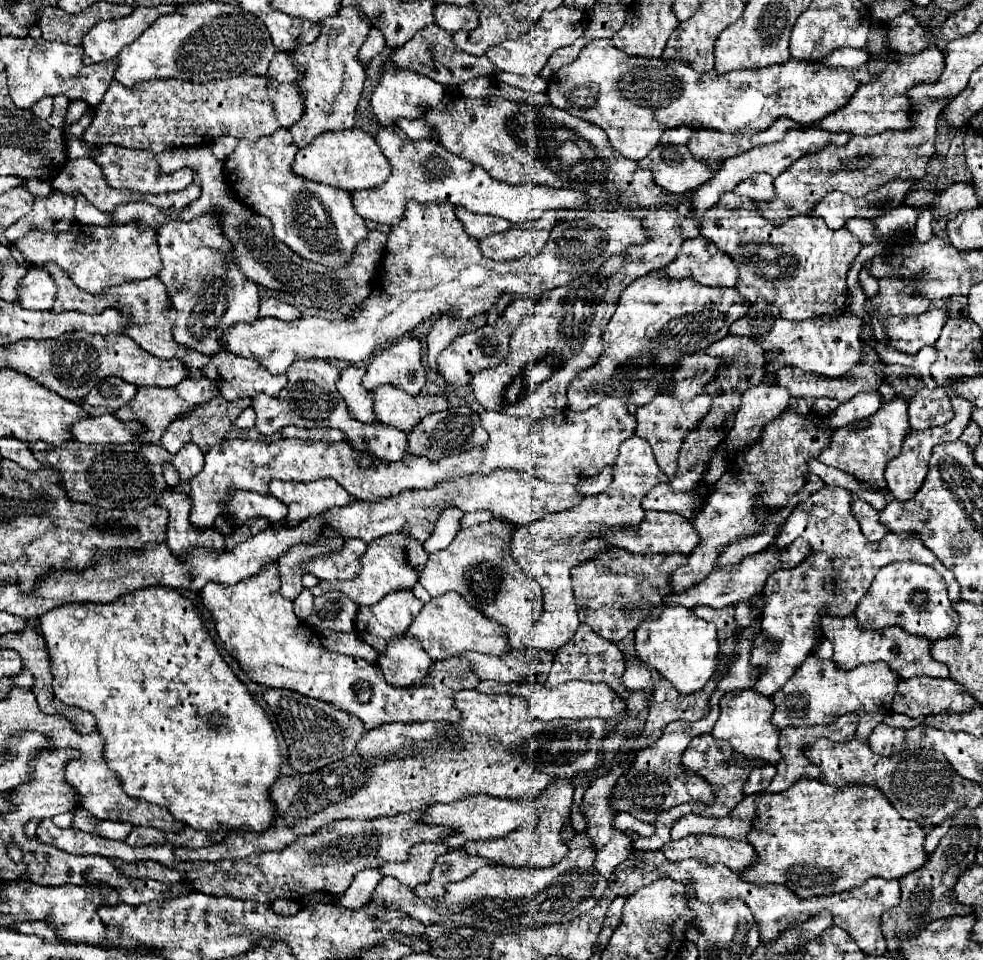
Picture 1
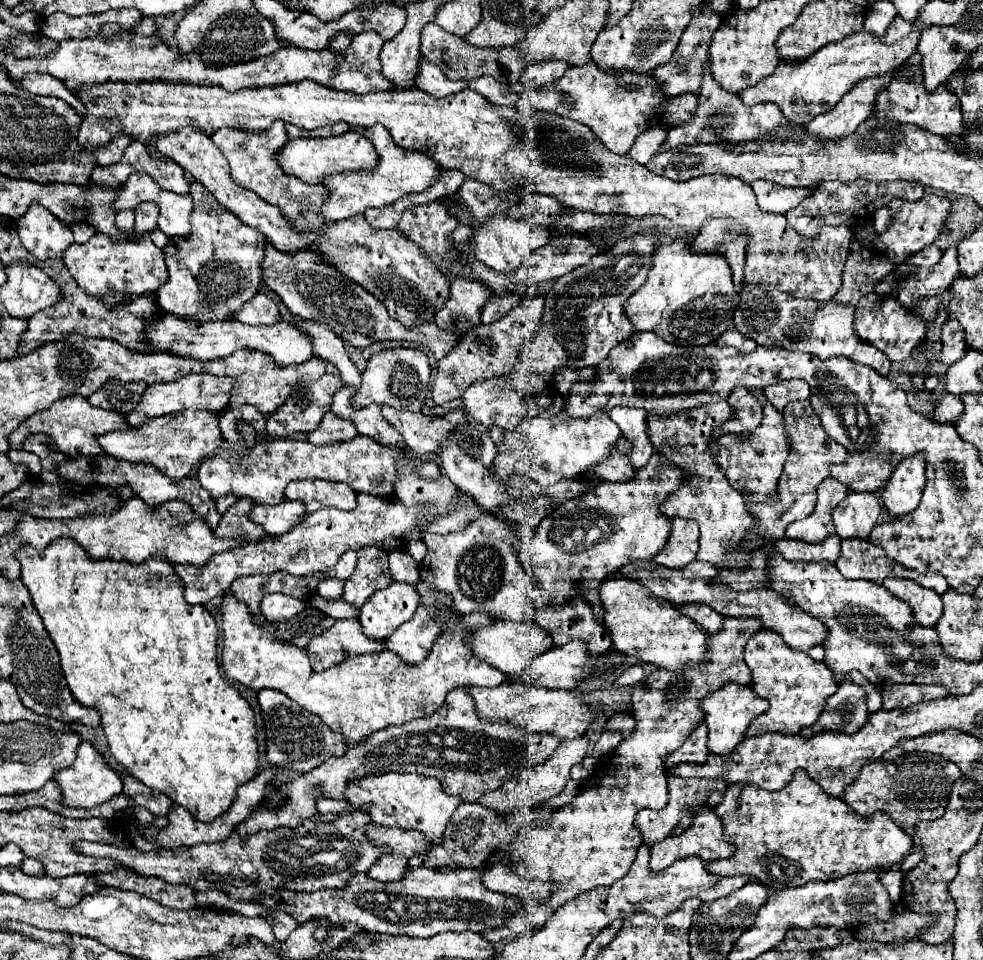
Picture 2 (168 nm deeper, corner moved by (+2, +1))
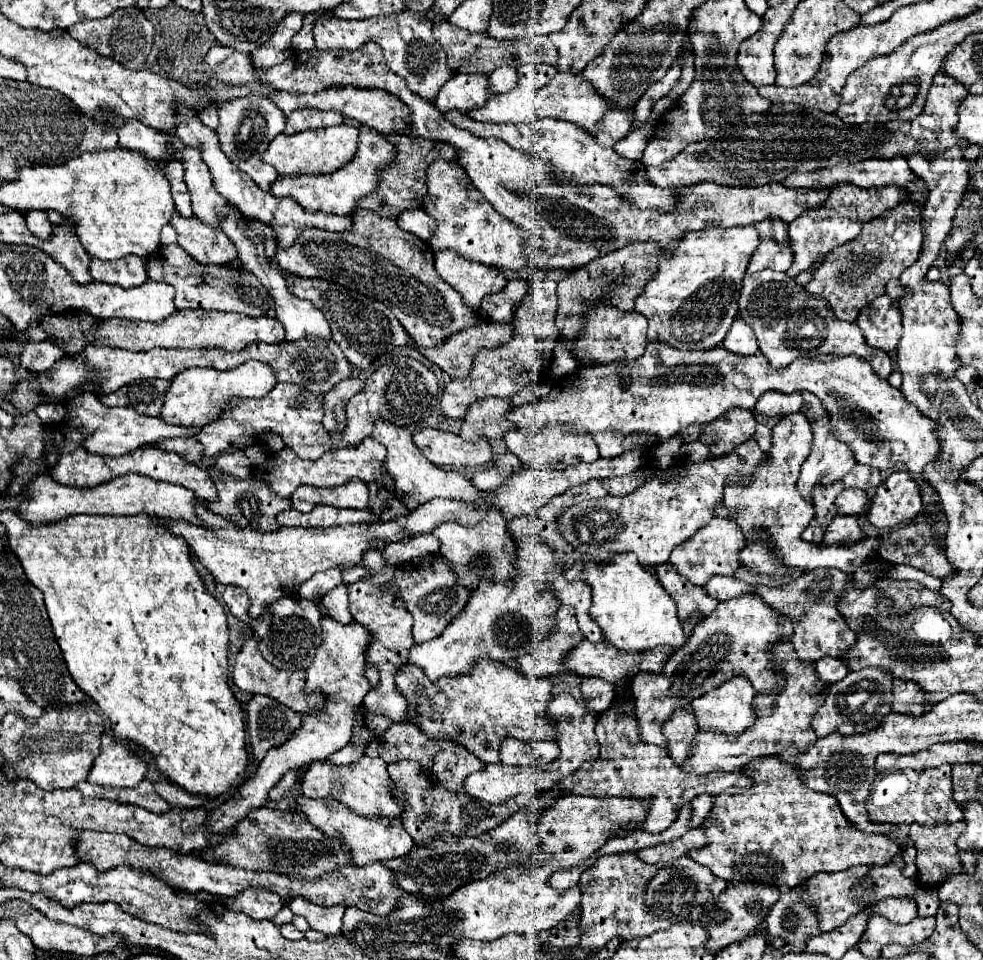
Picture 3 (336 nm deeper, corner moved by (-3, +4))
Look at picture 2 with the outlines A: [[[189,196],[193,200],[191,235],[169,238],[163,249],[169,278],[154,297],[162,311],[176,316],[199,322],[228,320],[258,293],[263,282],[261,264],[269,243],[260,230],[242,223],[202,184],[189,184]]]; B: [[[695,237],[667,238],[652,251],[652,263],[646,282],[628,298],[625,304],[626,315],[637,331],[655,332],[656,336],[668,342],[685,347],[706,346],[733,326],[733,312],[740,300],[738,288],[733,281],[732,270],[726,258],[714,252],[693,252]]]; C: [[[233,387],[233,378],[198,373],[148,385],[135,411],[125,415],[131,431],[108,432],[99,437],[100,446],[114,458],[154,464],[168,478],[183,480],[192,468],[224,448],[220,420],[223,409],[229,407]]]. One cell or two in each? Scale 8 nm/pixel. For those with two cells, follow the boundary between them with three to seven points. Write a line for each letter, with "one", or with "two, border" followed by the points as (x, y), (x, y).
A: one
B: one
C: two, border (221, 412), (210, 408), (190, 407), (150, 418), (139, 427), (131, 427)

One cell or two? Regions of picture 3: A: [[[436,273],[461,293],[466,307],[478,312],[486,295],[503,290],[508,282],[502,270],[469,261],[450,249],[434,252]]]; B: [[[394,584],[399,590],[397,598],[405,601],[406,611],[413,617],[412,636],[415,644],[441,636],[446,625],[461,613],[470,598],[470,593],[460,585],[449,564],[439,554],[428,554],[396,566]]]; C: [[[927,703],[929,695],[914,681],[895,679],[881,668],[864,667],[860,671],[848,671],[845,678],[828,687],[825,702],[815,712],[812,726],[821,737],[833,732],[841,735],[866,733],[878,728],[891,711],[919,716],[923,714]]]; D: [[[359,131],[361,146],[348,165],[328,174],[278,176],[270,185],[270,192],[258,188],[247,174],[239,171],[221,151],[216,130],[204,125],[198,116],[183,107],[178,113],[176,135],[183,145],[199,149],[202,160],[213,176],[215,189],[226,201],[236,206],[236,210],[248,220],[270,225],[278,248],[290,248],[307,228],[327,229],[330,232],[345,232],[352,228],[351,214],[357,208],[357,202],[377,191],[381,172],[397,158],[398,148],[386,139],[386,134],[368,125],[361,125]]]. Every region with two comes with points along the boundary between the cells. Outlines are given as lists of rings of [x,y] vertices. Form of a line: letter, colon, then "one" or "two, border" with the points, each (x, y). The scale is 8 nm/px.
A: one
B: one
C: two, border (893, 677), (891, 682), (892, 699), (890, 702), (892, 710)
D: two, border (270, 192), (275, 196), (289, 196), (302, 208), (310, 211), (350, 215)

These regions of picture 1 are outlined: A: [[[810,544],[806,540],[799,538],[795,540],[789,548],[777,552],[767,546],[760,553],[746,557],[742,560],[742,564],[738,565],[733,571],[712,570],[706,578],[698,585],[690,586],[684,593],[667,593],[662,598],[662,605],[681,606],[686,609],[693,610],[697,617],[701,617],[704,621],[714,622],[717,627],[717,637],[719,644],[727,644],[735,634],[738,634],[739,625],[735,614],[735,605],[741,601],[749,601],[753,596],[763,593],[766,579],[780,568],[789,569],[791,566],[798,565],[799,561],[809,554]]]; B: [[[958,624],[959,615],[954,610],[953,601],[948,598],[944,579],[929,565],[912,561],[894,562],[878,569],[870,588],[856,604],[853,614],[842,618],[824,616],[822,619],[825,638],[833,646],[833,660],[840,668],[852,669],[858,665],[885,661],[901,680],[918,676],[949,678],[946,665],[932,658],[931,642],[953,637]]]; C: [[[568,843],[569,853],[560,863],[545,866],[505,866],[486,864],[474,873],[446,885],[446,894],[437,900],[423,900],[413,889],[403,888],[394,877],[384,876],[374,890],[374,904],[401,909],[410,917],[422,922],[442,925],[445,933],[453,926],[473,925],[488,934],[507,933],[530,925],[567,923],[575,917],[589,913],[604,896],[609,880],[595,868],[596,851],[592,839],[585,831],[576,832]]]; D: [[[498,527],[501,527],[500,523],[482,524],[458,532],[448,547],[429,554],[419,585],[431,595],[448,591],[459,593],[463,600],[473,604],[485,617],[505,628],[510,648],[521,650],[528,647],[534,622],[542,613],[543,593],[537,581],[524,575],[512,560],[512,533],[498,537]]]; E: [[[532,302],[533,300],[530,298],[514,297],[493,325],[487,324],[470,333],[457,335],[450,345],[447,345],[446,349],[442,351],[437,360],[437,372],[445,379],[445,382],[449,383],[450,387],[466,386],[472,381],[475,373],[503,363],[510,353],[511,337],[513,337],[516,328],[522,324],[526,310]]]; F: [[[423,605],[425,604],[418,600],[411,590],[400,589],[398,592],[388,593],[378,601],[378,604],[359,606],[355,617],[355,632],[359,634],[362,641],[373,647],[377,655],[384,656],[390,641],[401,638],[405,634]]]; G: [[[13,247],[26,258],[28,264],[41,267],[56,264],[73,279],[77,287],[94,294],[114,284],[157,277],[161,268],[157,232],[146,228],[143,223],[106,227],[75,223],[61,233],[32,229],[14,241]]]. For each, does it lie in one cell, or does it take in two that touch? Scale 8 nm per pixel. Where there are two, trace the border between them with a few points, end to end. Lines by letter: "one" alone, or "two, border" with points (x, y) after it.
A: two, border (734, 606), (732, 604), (722, 608), (701, 606), (693, 610)
B: two, border (853, 614), (861, 629), (880, 630), (896, 625), (931, 641)
C: one
D: one
E: one
F: one
G: one

